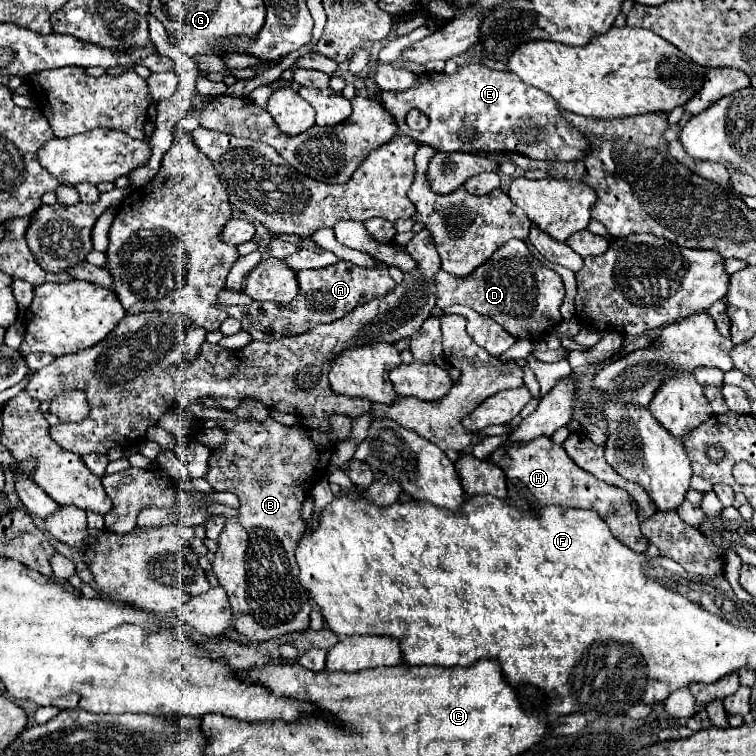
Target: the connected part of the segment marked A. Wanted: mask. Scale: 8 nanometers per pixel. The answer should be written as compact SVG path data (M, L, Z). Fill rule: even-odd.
M340 260L334 266L304 270L298 274L300 292L296 300L290 304L274 304L274 302L252 302L248 306L220 306L230 318L242 322L242 328L252 334L252 340L280 340L280 336L296 336L300 332L312 330L316 324L328 324L332 320L342 318L352 312L358 304L384 296L384 292L392 290L396 282L388 274L388 264L380 262L376 268L356 266L352 262Z

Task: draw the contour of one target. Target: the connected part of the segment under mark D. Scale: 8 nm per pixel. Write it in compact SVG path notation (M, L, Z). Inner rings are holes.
M508 240L502 244L480 268L472 274L458 278L448 272L436 274L436 288L440 308L462 304L470 306L482 316L490 316L502 328L506 328L516 338L534 340L532 328L554 328L562 322L560 306L564 300L564 282L558 272L544 266L526 246L524 240Z

